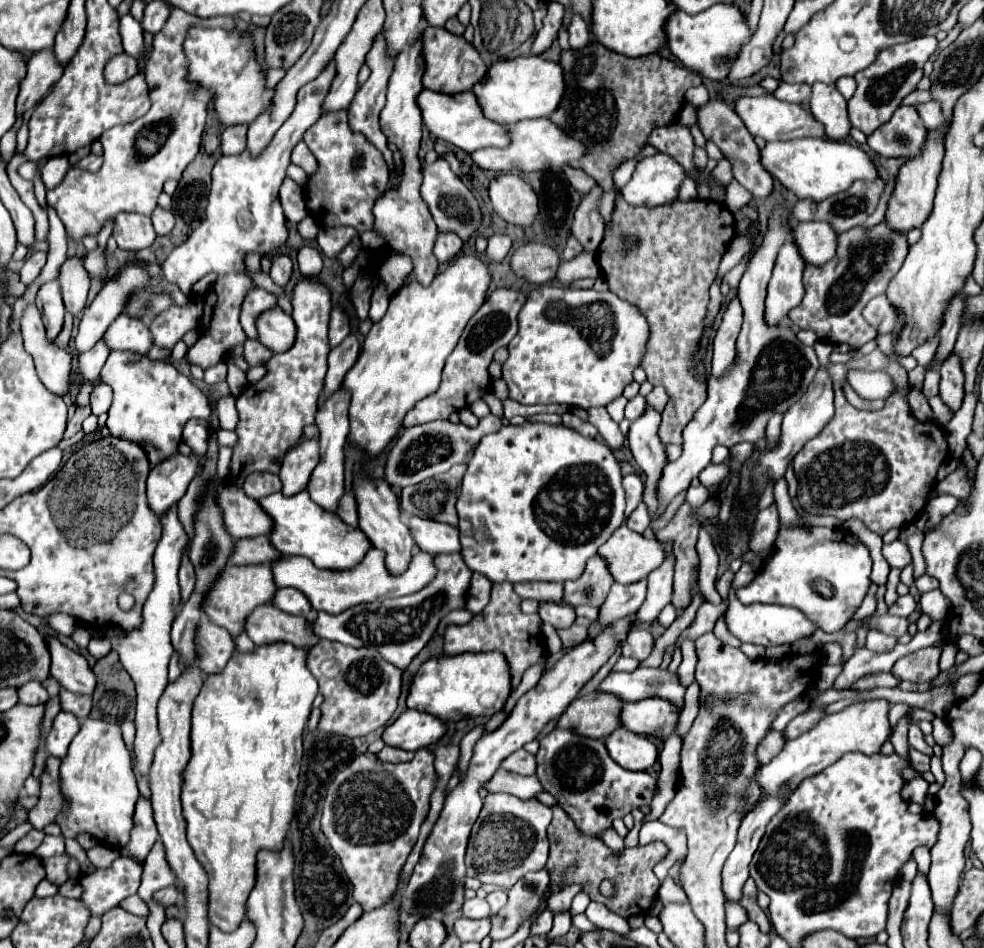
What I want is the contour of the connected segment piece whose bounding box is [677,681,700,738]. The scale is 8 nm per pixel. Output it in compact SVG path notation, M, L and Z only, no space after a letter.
M696 681L687 687L684 696L684 707L680 714L677 734L683 738L691 728L699 708L698 696L700 687Z

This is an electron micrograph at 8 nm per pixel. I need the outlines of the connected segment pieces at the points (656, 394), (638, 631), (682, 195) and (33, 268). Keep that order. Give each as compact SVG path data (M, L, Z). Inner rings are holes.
M655 386L649 396L647 396L649 404L657 411L662 412L664 409L664 404L667 402L667 394L665 394L665 388L663 386Z
M635 628L629 632L629 636L625 638L623 642L623 648L621 648L621 656L629 656L629 658L635 658L635 660L645 660L651 650L653 650L653 636L643 630L643 628Z
M685 178L681 182L681 192L679 192L679 200L687 202L687 200L695 200L697 198L697 188L695 188L695 182L691 178Z
M33 252L27 260L25 260L25 264L23 264L23 268L21 268L21 272L19 272L19 280L23 282L23 284L31 284L37 276L39 276L39 272L41 272L41 268L45 266L45 262L47 262L47 252Z

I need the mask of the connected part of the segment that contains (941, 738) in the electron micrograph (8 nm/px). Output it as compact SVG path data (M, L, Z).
M935 718L933 720L933 738L939 746L947 746L953 738L953 732L951 732L951 726L947 724L945 718Z

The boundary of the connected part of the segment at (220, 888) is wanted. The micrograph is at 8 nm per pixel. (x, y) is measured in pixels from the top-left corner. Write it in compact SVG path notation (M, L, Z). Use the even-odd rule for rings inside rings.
M279 642L279 644L271 644L271 646L259 646L253 654L243 654L243 660L239 660L239 656L241 654L237 652L223 672L207 676L199 696L195 698L193 728L191 728L191 760L187 762L185 770L183 770L183 790L181 790L183 816L187 820L187 838L195 850L197 860L201 862L201 866L205 868L205 872L209 876L209 922L223 932L233 932L245 918L245 902L247 902L247 896L253 890L255 880L257 880L257 852L265 850L265 848L277 852L283 848L283 844L287 840L289 824L293 818L295 792L299 786L301 758L303 758L303 728L307 724L311 704L317 696L317 680L313 678L313 674L307 668L307 662L305 662L307 650Z

